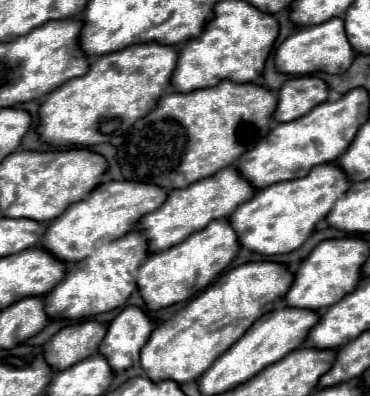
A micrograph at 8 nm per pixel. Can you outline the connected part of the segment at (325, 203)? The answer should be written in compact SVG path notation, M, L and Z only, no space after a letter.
M323 163L311 169L311 173L305 177L259 189L251 201L235 209L229 221L239 235L241 247L247 247L261 255L291 253L313 235L317 223L327 217L335 201L339 201L339 197L343 197L349 187L351 179L347 173L343 173L343 169L339 169L337 163Z

